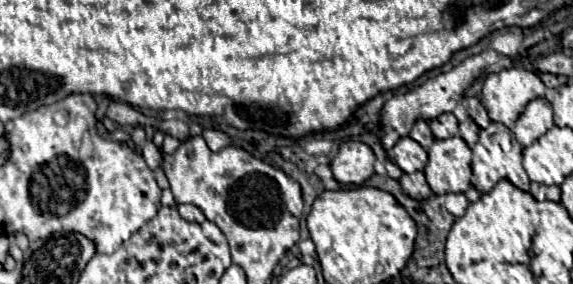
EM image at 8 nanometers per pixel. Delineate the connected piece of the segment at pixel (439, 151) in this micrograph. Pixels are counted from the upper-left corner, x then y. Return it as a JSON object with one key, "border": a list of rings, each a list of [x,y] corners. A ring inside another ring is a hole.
{"border":[[[447,138],[447,140],[435,140],[431,148],[427,150],[429,162],[425,166],[425,178],[427,184],[435,194],[449,194],[449,192],[467,192],[471,188],[471,150],[465,144],[463,138]]]}

